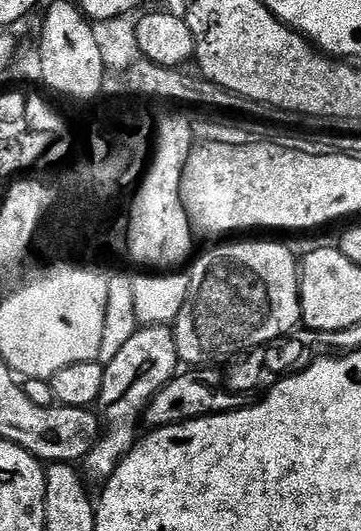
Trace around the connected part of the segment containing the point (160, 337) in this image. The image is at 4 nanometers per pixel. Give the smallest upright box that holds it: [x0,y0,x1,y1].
[83,325,180,481]

